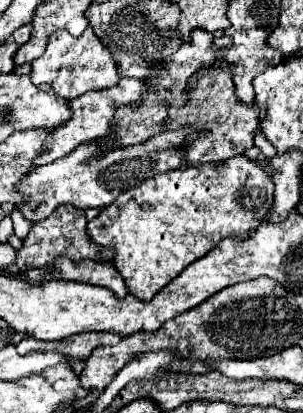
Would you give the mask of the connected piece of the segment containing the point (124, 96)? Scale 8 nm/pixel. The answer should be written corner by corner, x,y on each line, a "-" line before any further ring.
122,78
116,86
108,88
108,90
100,90
100,92
86,92
80,98
74,98
68,102
68,108
72,112
70,120
66,120
64,124
60,124
58,128
54,128
44,144
42,150
38,152
38,156
32,160
32,164
42,166
48,162
54,162
56,158
62,158
66,154
70,154
78,144
88,144
92,140
98,140
98,136
102,136
102,132
106,132
106,128
110,128
110,120
114,118
114,112
120,104
132,104
142,100
142,96
150,92
150,88
146,88
146,84
138,78

